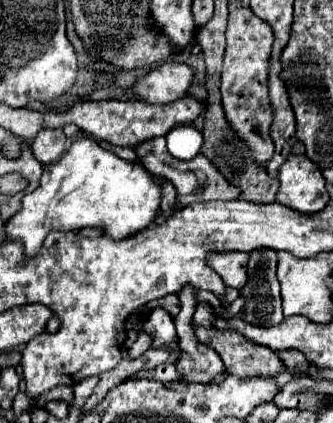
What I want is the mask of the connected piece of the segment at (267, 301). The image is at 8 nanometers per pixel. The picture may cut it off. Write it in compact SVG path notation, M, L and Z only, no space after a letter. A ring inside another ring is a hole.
M254 250L254 254L250 254L248 282L240 290L240 298L244 300L242 316L246 322L248 322L248 312L282 310L276 264L278 264L276 250Z

